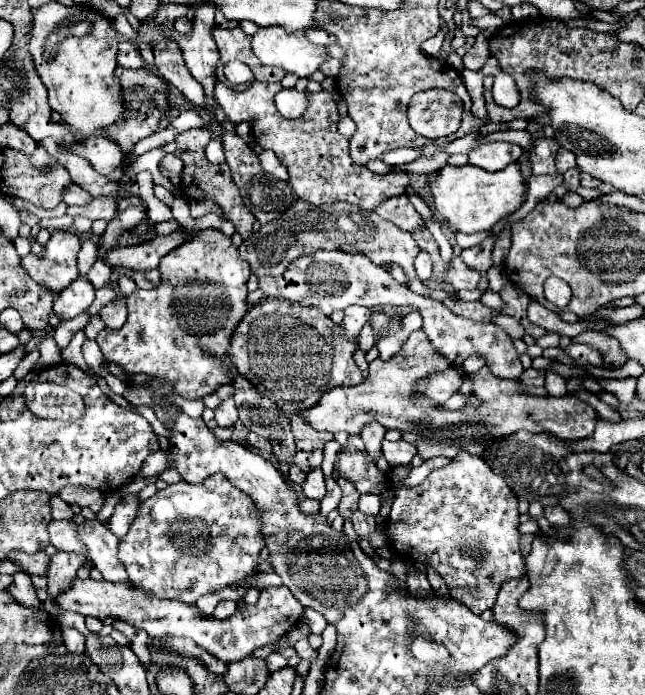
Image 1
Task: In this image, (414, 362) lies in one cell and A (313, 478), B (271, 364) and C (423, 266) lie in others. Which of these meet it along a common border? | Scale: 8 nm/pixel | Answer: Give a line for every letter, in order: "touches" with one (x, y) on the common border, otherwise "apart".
A: apart
B: touches (319, 401)
C: apart

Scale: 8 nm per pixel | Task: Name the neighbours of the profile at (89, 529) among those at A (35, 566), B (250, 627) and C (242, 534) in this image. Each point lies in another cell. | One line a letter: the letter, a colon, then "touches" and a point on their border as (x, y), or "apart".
A: apart
B: touches (115, 581)
C: touches (121, 561)

